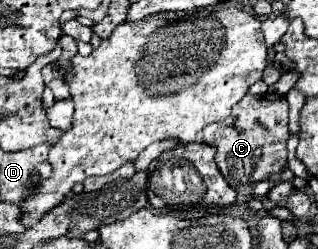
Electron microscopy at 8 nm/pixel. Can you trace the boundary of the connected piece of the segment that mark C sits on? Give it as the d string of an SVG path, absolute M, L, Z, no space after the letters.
M246 94L242 102L232 108L232 114L202 130L204 142L216 146L216 164L228 184L240 194L248 196L260 180L268 180L286 168L286 142L288 142L288 102L276 94Z

